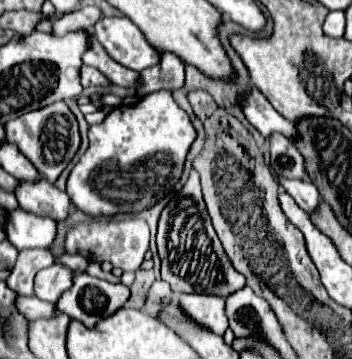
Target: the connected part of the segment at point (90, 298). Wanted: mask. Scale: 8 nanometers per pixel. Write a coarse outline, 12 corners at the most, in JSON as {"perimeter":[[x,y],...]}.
{"perimeter":[[76,273],[56,307],[92,327],[118,311],[130,291]]}

